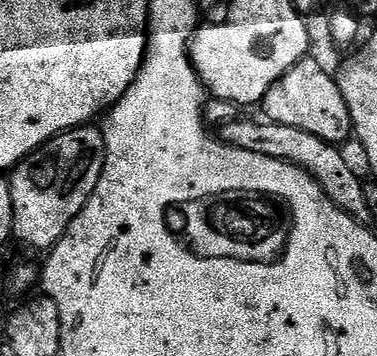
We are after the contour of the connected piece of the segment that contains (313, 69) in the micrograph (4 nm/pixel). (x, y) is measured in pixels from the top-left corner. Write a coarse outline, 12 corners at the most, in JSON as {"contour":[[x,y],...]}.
{"contour":[[311,59],[269,86],[262,115],[342,145],[353,136],[334,75]]}

